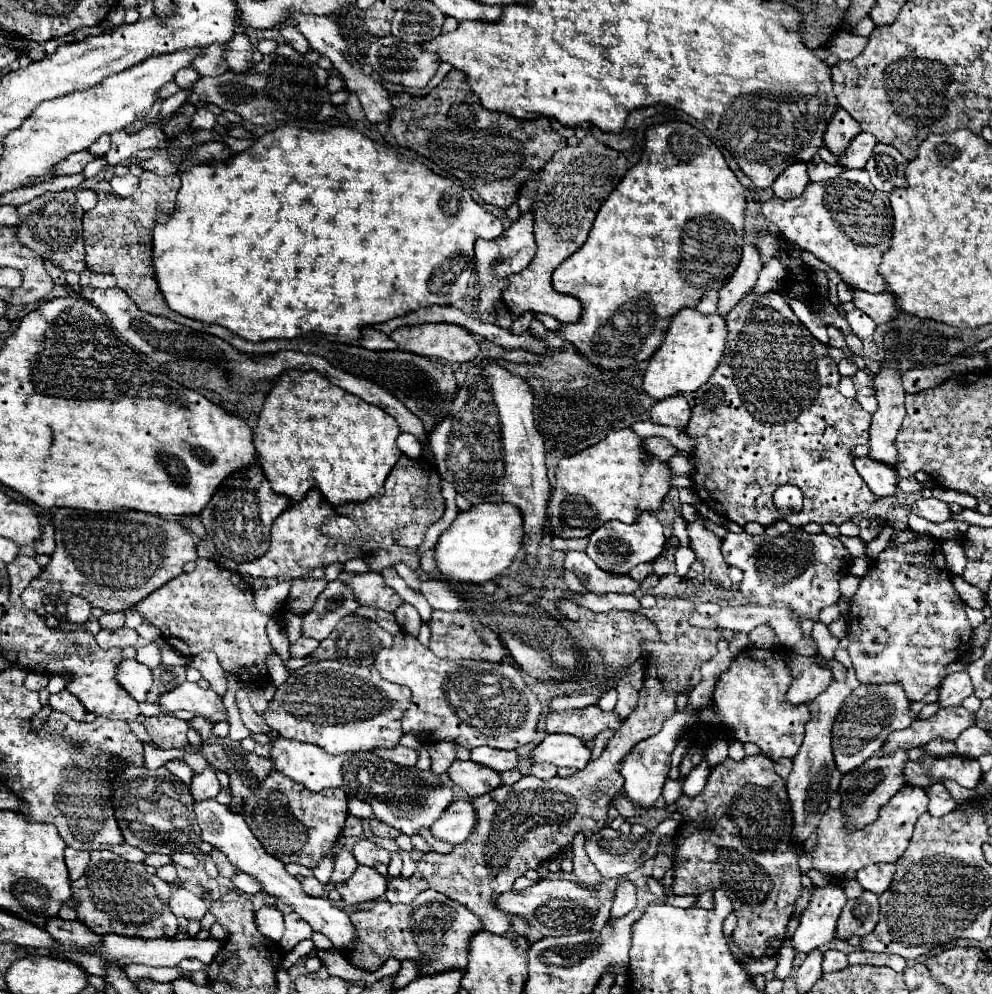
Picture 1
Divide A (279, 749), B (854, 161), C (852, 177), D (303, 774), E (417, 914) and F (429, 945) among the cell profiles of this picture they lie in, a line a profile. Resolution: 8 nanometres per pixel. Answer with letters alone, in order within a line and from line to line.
A D
B
C
E F

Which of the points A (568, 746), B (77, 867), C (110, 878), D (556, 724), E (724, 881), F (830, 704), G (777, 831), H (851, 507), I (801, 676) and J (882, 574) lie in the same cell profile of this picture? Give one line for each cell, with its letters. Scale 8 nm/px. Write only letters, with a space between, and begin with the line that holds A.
A
B
C
D
E G
F
H
I
J

